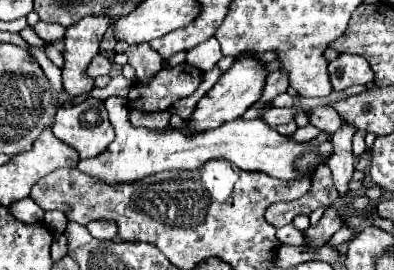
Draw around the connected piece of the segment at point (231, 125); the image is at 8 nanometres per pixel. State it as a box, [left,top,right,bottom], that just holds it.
[78,96,306,186]

